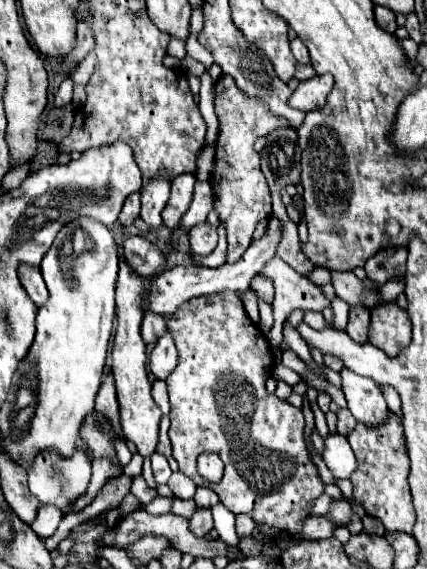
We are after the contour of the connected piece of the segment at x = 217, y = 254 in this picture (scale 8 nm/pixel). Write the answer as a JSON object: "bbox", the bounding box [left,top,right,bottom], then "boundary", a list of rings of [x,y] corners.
{"bbox":[192,225,226,267],"boundary":[[[222,225],[218,227],[218,245],[216,245],[214,253],[210,253],[206,257],[192,255],[192,259],[194,259],[194,263],[206,265],[206,267],[220,267],[220,265],[226,263],[226,231],[224,231]]]}

